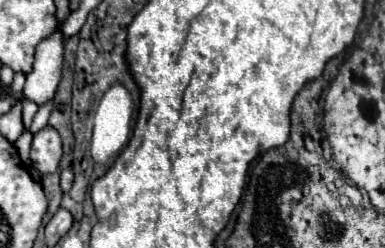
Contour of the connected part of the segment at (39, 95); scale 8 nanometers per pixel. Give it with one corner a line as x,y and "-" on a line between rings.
58,28
36,46
34,66
32,72
26,74
26,86
22,90
22,96
26,100
46,104
54,98
54,92
60,82
62,58
64,58
64,34

